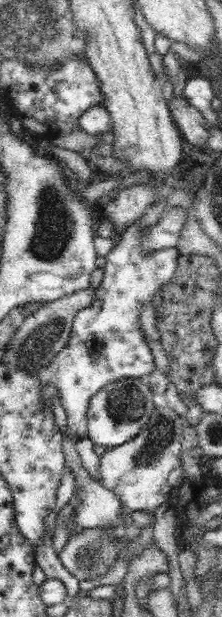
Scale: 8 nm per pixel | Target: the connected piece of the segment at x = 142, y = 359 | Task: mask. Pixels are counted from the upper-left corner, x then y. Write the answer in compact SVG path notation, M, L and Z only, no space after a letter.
M165 200L156 201L150 205L151 220L148 220L144 215L144 218L142 216L138 222L131 224L121 233L120 241L114 245L111 252L106 256L104 276L101 284L96 289L96 300L92 302L92 306L88 306L88 308L84 308L76 314L68 342L64 345L64 348L48 366L42 366L38 370L42 386L50 384L58 389L59 398L67 416L68 437L70 438L75 438L76 435L88 435L87 412L90 400L108 382L122 377L146 378L154 372L154 368L157 368L151 348L145 341L146 335L141 329L139 308L142 304L151 302L154 293L174 276L180 253L176 247L172 246L156 250L152 255L145 255L142 249L142 236L144 236L146 228L150 228L152 224L160 220L165 207Z

